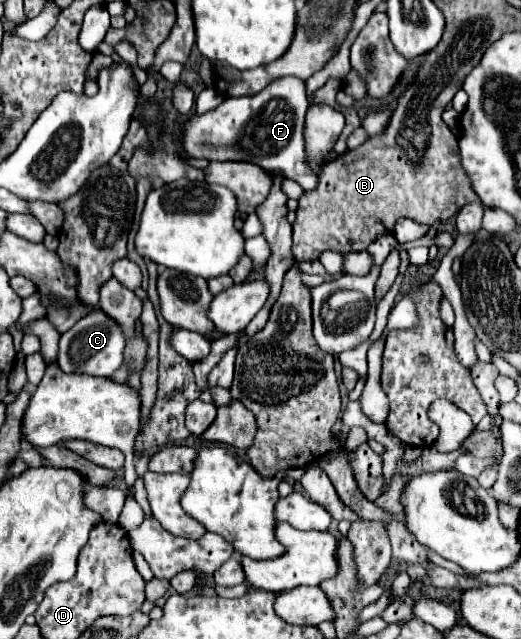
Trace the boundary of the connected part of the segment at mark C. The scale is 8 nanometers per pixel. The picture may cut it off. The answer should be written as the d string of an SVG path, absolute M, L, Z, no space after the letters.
M96 310L76 322L68 332L60 336L58 366L66 374L90 374L90 376L110 376L114 374L124 360L124 334L120 326L106 318L102 310Z

